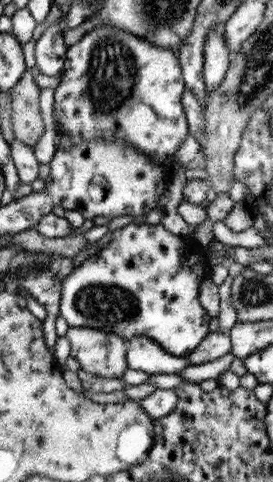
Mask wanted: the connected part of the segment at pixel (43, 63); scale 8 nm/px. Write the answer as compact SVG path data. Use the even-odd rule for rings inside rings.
M60 21L49 26L35 46L37 67L45 76L57 76L63 71L68 47L65 46Z

